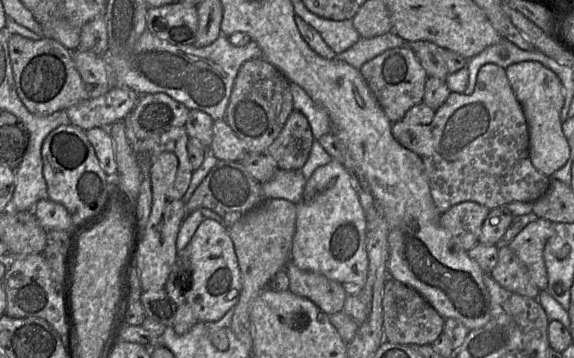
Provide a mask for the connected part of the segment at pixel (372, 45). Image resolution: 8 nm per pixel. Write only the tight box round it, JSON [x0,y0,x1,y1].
[333,32,406,70]

